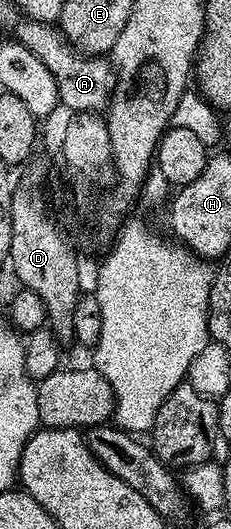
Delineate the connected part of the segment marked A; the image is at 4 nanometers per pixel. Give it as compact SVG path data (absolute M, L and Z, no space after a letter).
M29 22L16 34L24 47L40 58L44 66L55 76L59 90L61 107L70 108L71 113L101 113L109 105L114 86L114 70L109 59L99 56L83 55L74 45L67 42L57 27L46 22Z

